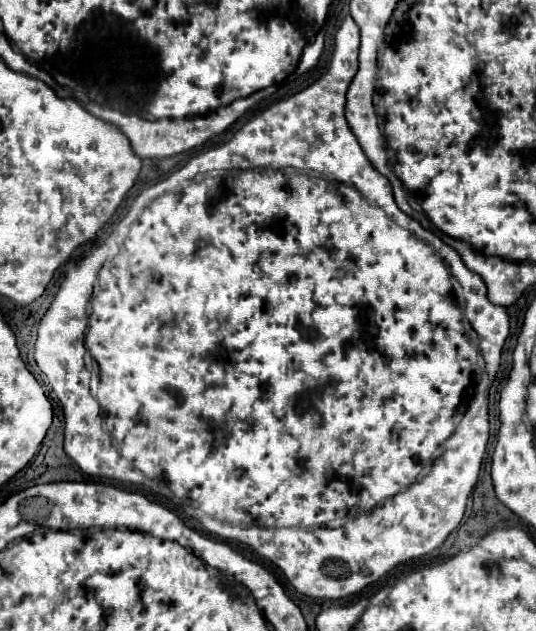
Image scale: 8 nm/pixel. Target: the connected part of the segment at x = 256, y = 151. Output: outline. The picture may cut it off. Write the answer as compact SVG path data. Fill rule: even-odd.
M346 16L334 36L332 60L314 84L260 112L230 142L198 154L206 156L206 160L198 160L196 156L170 178L143 190L124 216L107 223L109 226L98 232L104 233L98 237L101 244L68 270L50 310L40 322L34 348L36 364L64 406L64 452L82 472L142 484L163 497L190 500L190 506L195 507L195 515L190 516L199 520L208 532L250 546L256 554L274 562L298 592L321 600L338 600L360 592L396 564L438 548L460 524L468 496L478 482L490 436L488 390L500 366L504 340L510 334L506 308L490 304L482 278L464 266L454 248L424 230L396 206L390 182L374 170L348 128L344 104L350 80L358 70L358 46L358 26L352 16ZM286 168L304 171L307 176L284 174ZM86 352L92 361L84 359ZM424 465L431 465L432 470L417 480Z

